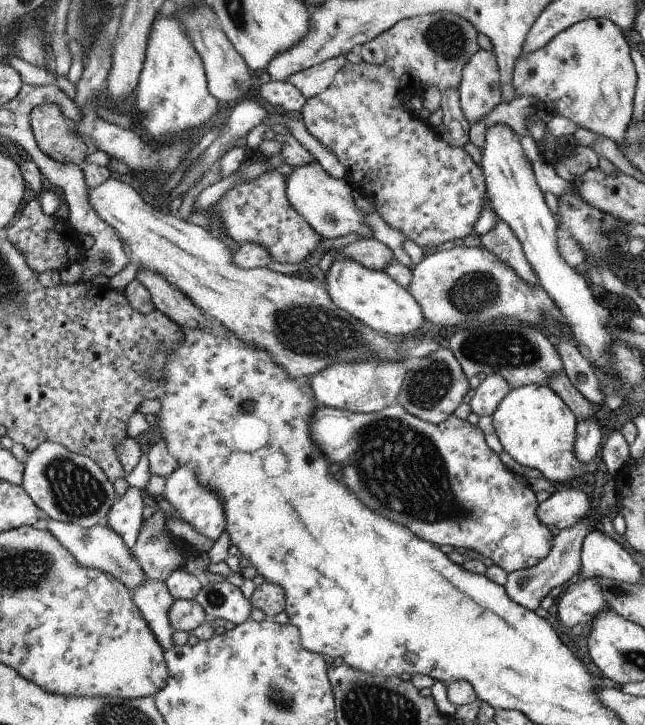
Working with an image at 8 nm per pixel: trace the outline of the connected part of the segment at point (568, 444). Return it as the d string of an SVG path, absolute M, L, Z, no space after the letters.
M529 384L512 389L491 417L503 450L522 467L538 469L551 483L571 485L576 472L584 475L590 470L575 453L576 415L548 385Z

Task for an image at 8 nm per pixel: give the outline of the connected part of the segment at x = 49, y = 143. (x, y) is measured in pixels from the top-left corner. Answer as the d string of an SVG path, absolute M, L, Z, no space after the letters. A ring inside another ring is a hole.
M45 102L31 112L31 127L39 149L56 161L82 165L90 144L71 133L73 124L56 103Z

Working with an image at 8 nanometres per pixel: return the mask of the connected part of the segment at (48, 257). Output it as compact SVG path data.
M36 195L26 202L26 206L22 208L22 214L17 214L17 217L8 225L6 238L25 254L27 265L40 274L47 270L60 273L71 264L78 263L85 250L80 232L62 217L44 215Z

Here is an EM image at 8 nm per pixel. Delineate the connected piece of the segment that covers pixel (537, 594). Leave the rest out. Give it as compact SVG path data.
M592 502L592 513L588 513L582 520L574 523L574 526L561 530L560 533L553 538L553 545L550 554L541 560L536 566L529 569L514 571L507 575L505 588L506 594L516 604L534 611L540 606L541 600L556 586L567 586L573 579L573 576L581 572L581 548L586 535L594 527L596 520L596 502Z

